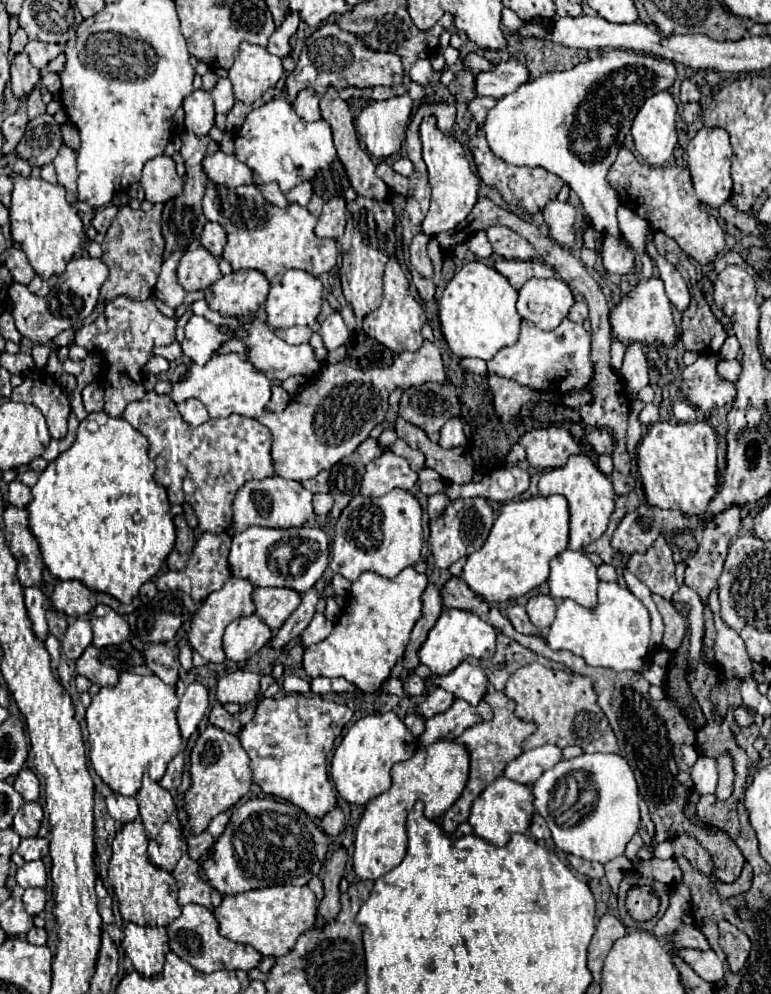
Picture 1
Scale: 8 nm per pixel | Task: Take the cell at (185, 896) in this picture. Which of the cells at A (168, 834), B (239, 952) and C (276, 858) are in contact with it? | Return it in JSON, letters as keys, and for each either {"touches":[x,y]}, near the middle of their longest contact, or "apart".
{"A":{"touches":[179,858]},"B":{"touches":[198,904]},"C":{"touches":[203,876]}}

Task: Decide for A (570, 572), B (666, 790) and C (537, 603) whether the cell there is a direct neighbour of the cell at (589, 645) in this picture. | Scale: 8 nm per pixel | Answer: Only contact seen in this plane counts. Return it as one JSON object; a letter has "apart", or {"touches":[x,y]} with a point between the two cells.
{"A":{"touches":[580,603]},"B":{"touches":[585,660]},"C":{"touches":[554,618]}}

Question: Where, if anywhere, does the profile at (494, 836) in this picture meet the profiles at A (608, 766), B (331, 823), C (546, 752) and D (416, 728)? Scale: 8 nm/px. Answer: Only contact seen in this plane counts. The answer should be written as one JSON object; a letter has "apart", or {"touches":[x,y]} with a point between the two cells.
{"A":{"touches":[533,800]},"B":"apart","C":{"touches":[516,781]},"D":"apart"}

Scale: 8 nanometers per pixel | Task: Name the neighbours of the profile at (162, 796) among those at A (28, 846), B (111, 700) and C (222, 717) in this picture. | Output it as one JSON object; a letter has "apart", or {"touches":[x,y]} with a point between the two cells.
{"A":"apart","B":{"touches":[141,782]},"C":"apart"}

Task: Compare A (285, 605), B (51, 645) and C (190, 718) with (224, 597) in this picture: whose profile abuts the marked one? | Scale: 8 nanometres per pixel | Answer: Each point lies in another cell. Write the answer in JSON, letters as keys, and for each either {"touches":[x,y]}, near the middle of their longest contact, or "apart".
{"A":{"touches":[253,600]},"B":"apart","C":"apart"}

